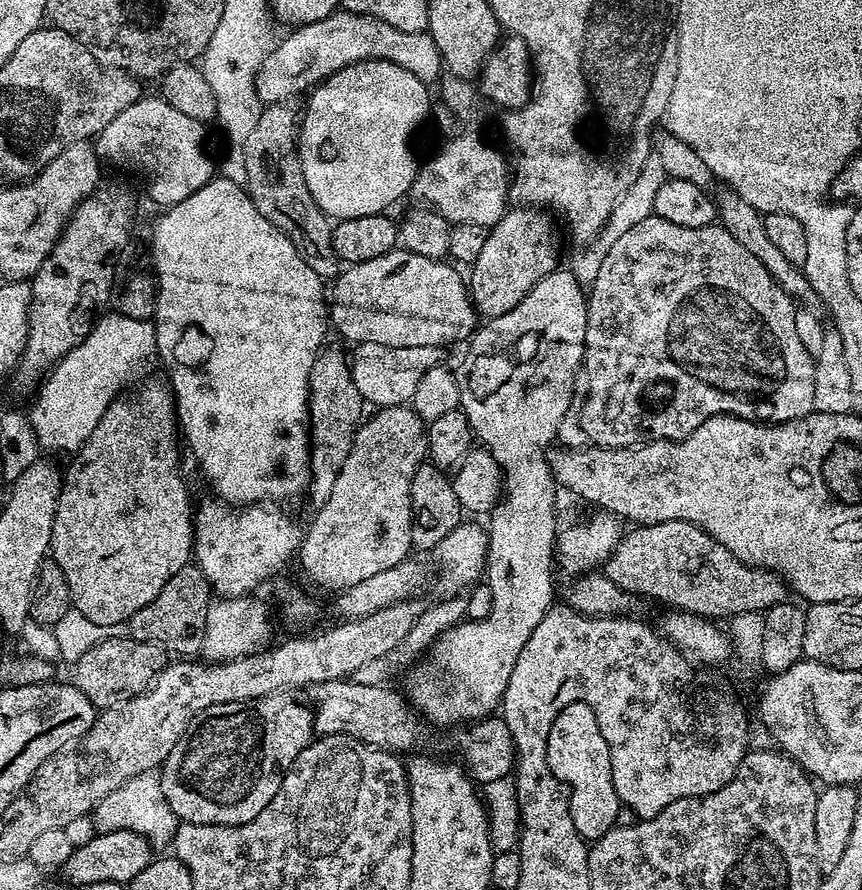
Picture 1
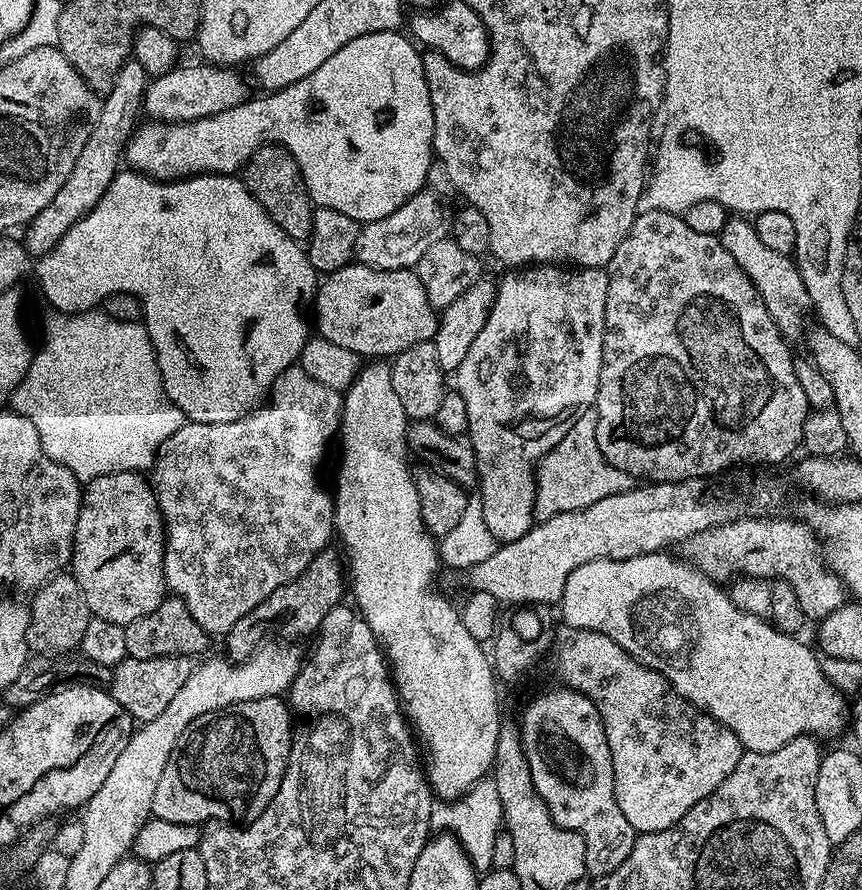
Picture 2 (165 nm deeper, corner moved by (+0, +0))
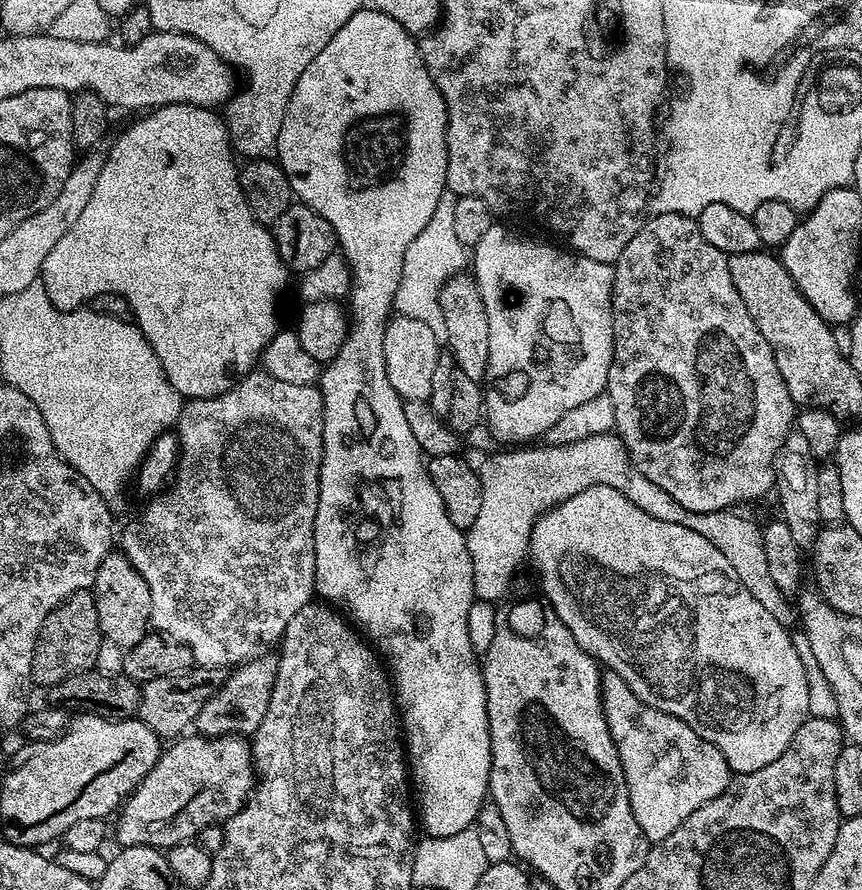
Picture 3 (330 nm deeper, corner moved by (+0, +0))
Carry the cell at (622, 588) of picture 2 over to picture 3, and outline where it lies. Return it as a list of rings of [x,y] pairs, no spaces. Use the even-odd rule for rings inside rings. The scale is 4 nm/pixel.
[[[598,485],[575,494],[560,505],[554,505],[543,516],[538,517],[529,539],[527,555],[540,575],[543,599],[558,614],[558,618],[562,618],[566,630],[574,634],[574,642],[578,642],[578,646],[582,646],[582,650],[591,654],[607,671],[616,672],[642,702],[680,718],[695,734],[718,746],[733,773],[753,772],[762,770],[762,766],[770,766],[770,762],[774,762],[774,758],[778,758],[782,750],[790,746],[794,734],[798,734],[798,726],[802,726],[802,722],[808,719],[806,670],[802,668],[798,650],[794,650],[792,632],[779,625],[777,619],[746,590],[729,559],[697,531],[652,518],[618,490],[611,486]]]

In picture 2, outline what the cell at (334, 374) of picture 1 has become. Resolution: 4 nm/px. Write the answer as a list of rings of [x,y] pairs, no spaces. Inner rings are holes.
[[[299,366],[287,368],[274,383],[266,397],[266,402],[252,412],[247,412],[234,422],[218,422],[203,424],[202,422],[185,422],[180,429],[175,430],[170,438],[162,442],[157,450],[156,461],[150,469],[150,483],[156,491],[156,501],[164,519],[164,582],[167,591],[175,599],[180,600],[190,610],[194,622],[202,626],[213,637],[223,637],[238,622],[238,618],[246,618],[258,602],[270,598],[278,586],[286,586],[294,578],[298,578],[310,566],[310,562],[319,552],[329,547],[328,539],[333,539],[332,506],[334,496],[331,491],[324,489],[320,481],[320,467],[324,464],[324,455],[328,452],[328,443],[337,439],[340,431],[340,411],[344,409],[344,400],[337,389],[322,386]]]

